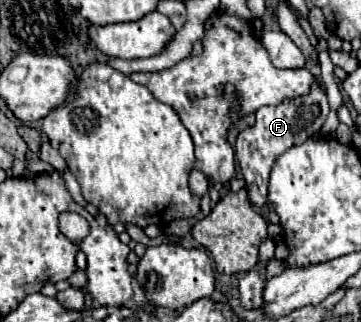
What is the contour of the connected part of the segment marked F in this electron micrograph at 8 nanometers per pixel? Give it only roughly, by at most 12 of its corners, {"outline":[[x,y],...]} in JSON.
{"outline":[[314,82],[298,104],[256,110],[236,138],[254,206],[268,202],[272,164],[306,142],[328,116]]}

